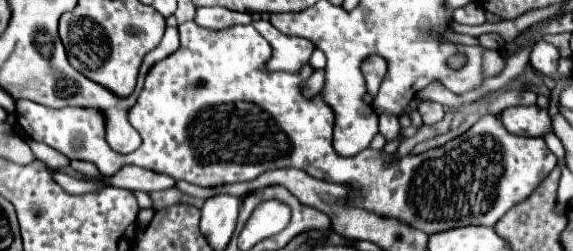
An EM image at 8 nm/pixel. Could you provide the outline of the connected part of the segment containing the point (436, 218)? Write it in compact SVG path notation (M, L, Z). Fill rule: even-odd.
M194 21L180 23L180 47L176 53L158 61L146 77L144 89L136 101L136 105L128 112L130 125L140 133L142 145L128 155L116 153L108 147L104 139L106 121L98 109L90 107L64 107L64 109L48 109L40 103L20 99L16 101L18 125L24 133L68 159L90 161L98 167L104 177L112 177L122 165L132 163L156 173L164 173L174 177L176 181L186 179L194 185L216 187L236 181L252 181L264 171L298 167L308 175L342 183L352 189L352 205L360 205L370 213L380 213L382 217L396 217L400 221L408 221L414 229L424 231L426 235L468 227L468 225L486 225L494 227L496 221L514 205L530 197L530 193L548 177L548 173L556 167L556 155L546 147L542 137L518 137L504 129L496 115L480 117L464 135L454 137L446 145L434 147L424 153L408 153L404 157L388 155L376 149L364 149L354 157L338 157L332 149L332 127L334 127L334 111L328 103L324 103L322 93L314 97L304 97L302 85L312 75L312 65L302 65L296 73L264 71L266 59L272 57L270 43L252 27L252 25L232 25L222 31L206 29L196 25Z

